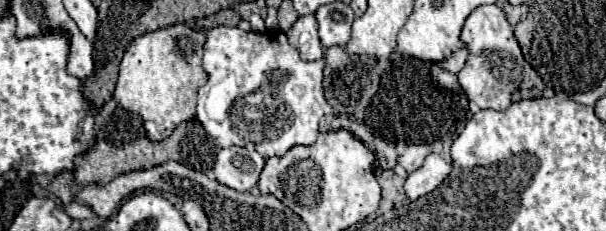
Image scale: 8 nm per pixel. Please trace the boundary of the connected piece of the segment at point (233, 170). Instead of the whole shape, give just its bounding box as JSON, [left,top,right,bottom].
[213,146,267,192]

